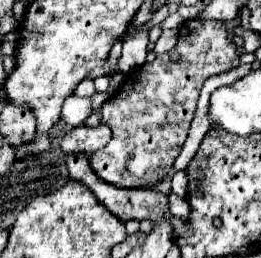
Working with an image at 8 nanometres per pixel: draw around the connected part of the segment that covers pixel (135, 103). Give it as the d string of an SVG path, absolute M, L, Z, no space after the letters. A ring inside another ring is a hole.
M185 21L179 29L175 55L157 55L153 63L131 71L125 77L129 79L125 87L105 101L101 121L111 127L113 137L101 151L89 157L93 171L103 181L125 189L147 189L163 181L187 139L203 81L237 65L237 49L229 41L221 21Z

